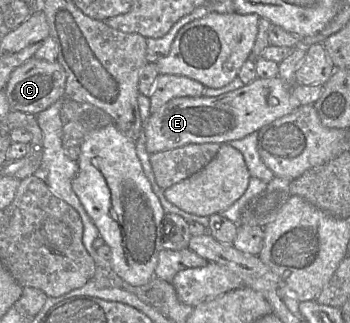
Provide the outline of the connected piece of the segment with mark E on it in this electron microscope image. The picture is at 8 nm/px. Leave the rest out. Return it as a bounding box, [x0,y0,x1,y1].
[144,76,297,154]

